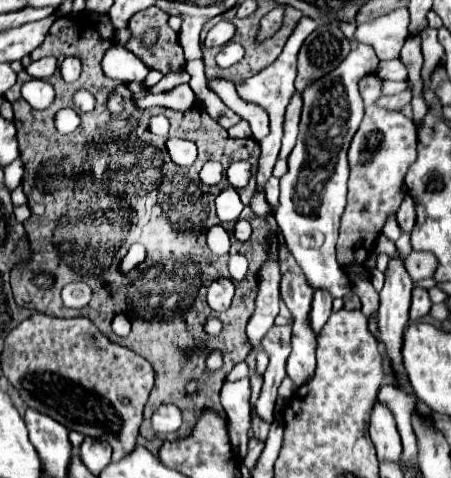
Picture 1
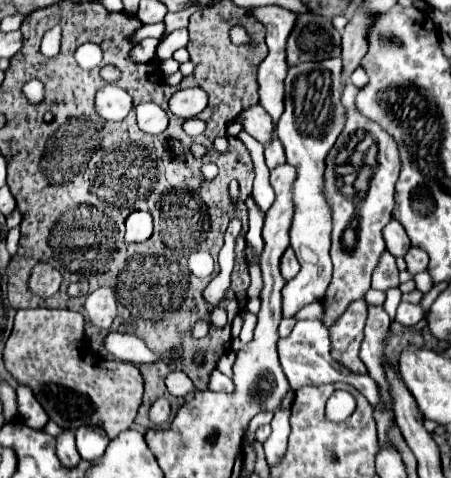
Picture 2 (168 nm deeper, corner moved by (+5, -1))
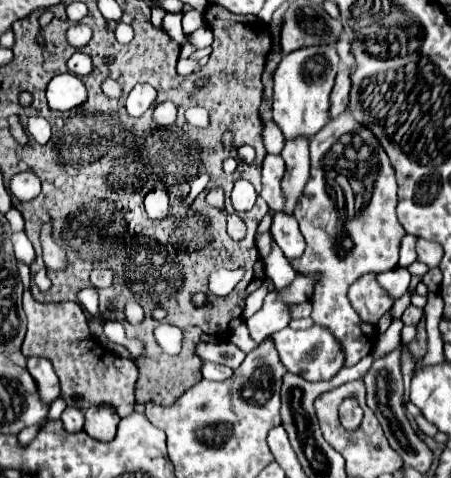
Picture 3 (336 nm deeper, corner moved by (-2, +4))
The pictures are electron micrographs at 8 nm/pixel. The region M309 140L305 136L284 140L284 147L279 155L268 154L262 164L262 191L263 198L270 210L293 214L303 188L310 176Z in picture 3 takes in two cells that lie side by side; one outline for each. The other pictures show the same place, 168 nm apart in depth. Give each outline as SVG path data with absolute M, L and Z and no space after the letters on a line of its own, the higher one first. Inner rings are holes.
M305 136L284 140L281 157L285 160L285 174L282 179L282 188L286 199L282 212L293 214L303 188L310 176L309 140Z
M268 154L262 164L262 191L263 198L270 210L282 212L286 199L282 188L282 179L285 174L285 160L279 155Z

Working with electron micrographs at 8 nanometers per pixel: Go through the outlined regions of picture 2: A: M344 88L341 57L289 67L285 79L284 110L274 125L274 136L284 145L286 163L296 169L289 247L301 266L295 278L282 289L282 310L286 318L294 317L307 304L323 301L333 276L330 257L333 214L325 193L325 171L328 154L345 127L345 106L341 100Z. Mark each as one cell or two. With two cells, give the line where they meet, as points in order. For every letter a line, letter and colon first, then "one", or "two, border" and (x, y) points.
A: one

